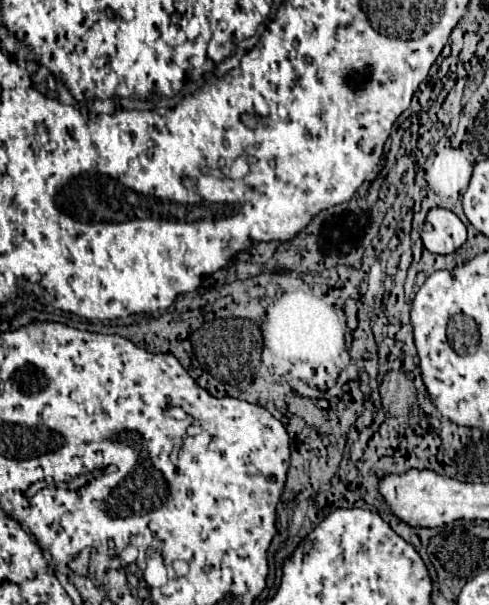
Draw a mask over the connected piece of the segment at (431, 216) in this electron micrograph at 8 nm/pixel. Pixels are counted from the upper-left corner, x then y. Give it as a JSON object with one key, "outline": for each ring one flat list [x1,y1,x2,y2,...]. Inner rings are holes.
{"outline":[[431,209,427,213,427,223,431,231,423,231,423,245,437,255,455,253,467,239,467,227,449,209]]}

